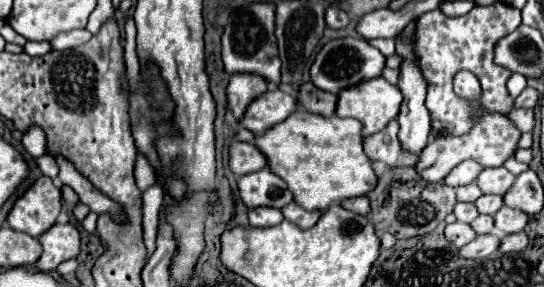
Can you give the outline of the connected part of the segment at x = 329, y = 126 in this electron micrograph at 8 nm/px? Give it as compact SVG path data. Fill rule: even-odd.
M299 107L283 123L255 137L255 145L265 153L269 169L279 175L307 211L327 211L331 203L367 195L377 185L373 163L363 151L363 123L343 117L321 117Z

